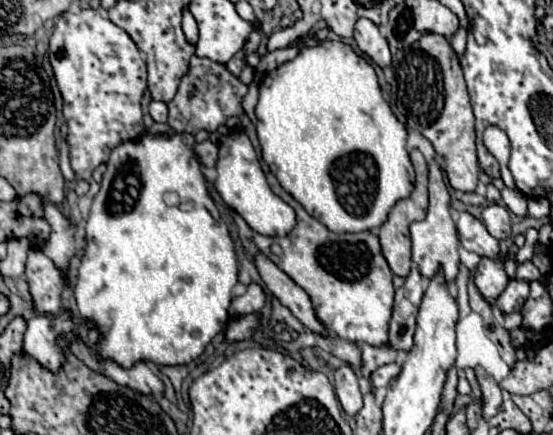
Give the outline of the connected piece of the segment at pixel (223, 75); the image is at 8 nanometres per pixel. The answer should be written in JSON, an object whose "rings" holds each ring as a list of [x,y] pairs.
{"rings":[[[190,59],[190,69],[182,77],[176,97],[168,103],[168,125],[176,133],[198,133],[198,131],[216,131],[226,119],[242,117],[242,97],[248,93],[248,85],[244,85],[236,75],[228,71],[224,63],[216,63],[212,59]]]}

